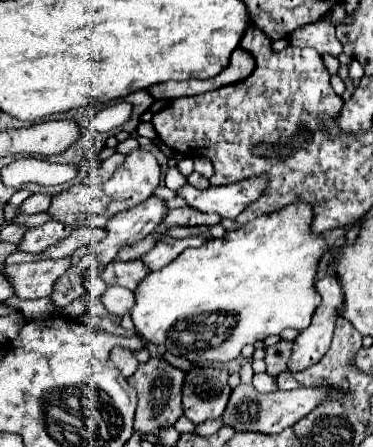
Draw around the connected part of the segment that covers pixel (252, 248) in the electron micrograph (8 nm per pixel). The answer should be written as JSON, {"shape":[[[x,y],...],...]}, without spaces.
{"shape":[[[297,201],[275,213],[263,215],[237,231],[227,231],[223,239],[207,241],[197,249],[185,249],[169,267],[151,271],[135,291],[135,307],[131,319],[135,331],[155,345],[165,345],[169,353],[193,361],[227,363],[241,355],[243,345],[257,343],[269,335],[279,335],[283,329],[301,331],[311,325],[311,319],[321,305],[321,295],[315,289],[319,261],[329,251],[323,233],[313,233],[315,211],[311,203]]]}

